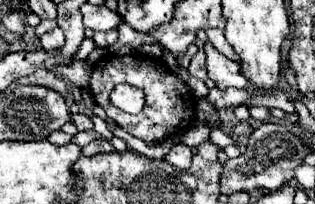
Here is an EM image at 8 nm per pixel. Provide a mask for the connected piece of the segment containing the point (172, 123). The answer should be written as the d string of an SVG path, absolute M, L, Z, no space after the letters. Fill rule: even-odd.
M106 55L102 57L94 69L92 69L92 79L90 79L90 91L94 101L106 111L106 115L116 121L118 125L122 125L130 135L146 141L146 143L154 143L160 139L166 139L174 133L178 133L180 129L188 127L194 121L194 97L188 89L188 85L178 79L174 73L168 71L168 67L164 65L154 65L148 59L142 59L138 55ZM116 83L128 83L134 87L140 87L146 95L146 105L138 115L126 115L122 113L118 107L114 107L108 99L110 91L116 87Z

